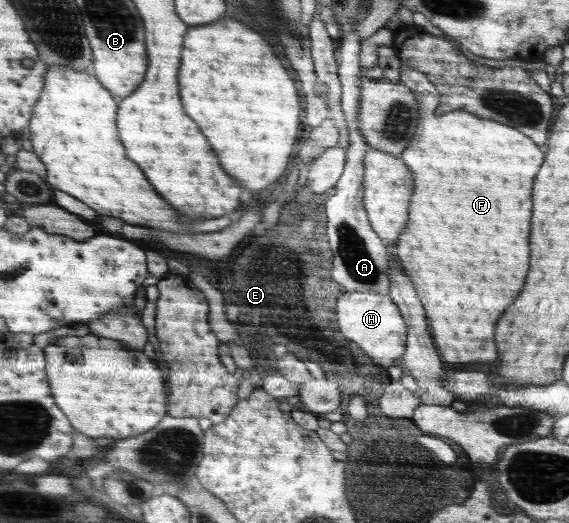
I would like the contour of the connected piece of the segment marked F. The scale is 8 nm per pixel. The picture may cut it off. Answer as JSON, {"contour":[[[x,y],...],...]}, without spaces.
{"contour":[[[402,66],[398,83],[416,94],[421,126],[417,126],[417,140],[413,140],[413,144],[410,142],[406,149],[409,152],[401,156],[401,160],[413,168],[413,176],[417,176],[417,192],[413,192],[413,208],[409,208],[405,236],[399,236],[399,242],[395,244],[396,258],[427,312],[433,340],[445,368],[452,369],[453,364],[469,362],[495,362],[497,350],[493,330],[497,318],[513,304],[529,270],[531,184],[541,170],[541,162],[545,162],[547,148],[533,144],[512,125],[473,116],[467,109],[451,110],[451,118],[437,116],[439,112],[449,113],[441,110],[440,92],[428,80],[428,74],[420,69]]]}

